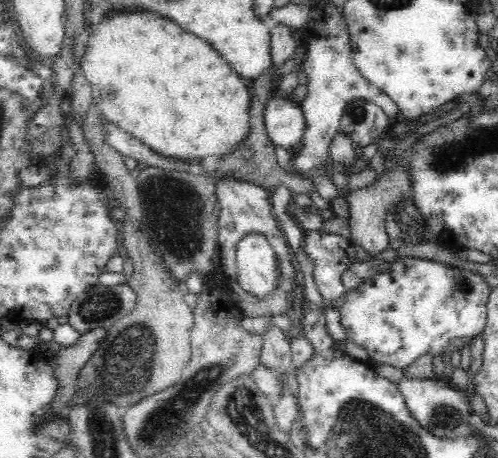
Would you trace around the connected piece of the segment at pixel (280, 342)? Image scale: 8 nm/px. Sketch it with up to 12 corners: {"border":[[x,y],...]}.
{"border":[[275,323],[262,330],[260,367],[292,369],[289,338]]}

